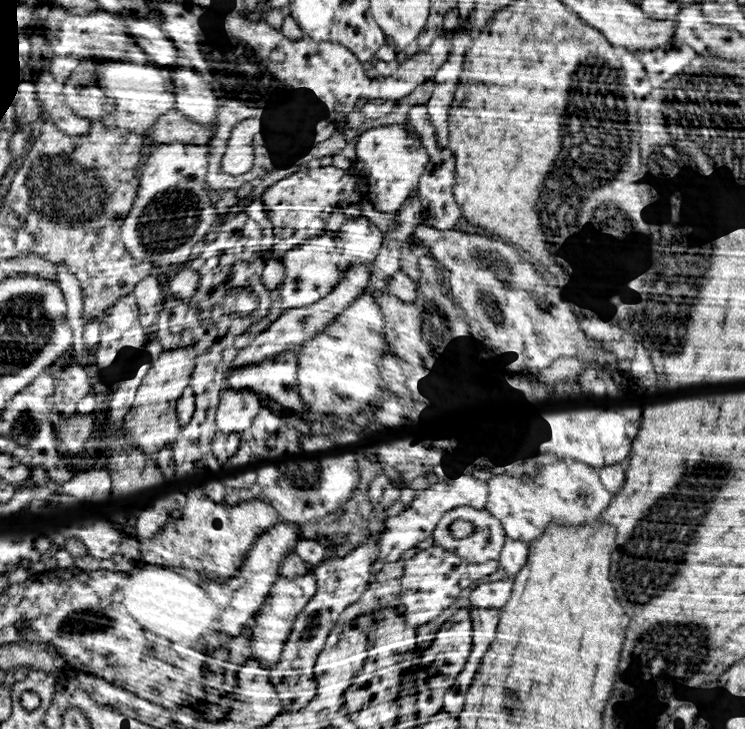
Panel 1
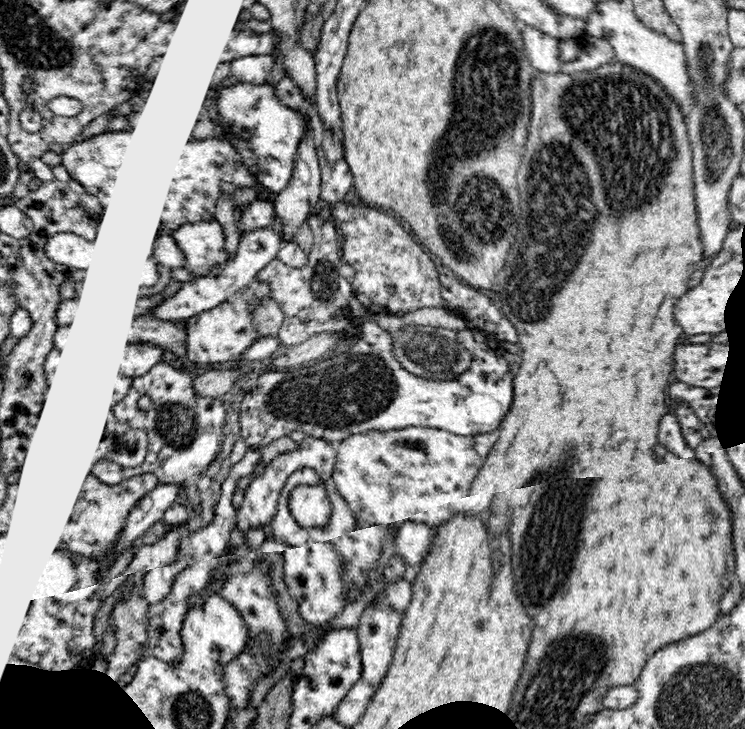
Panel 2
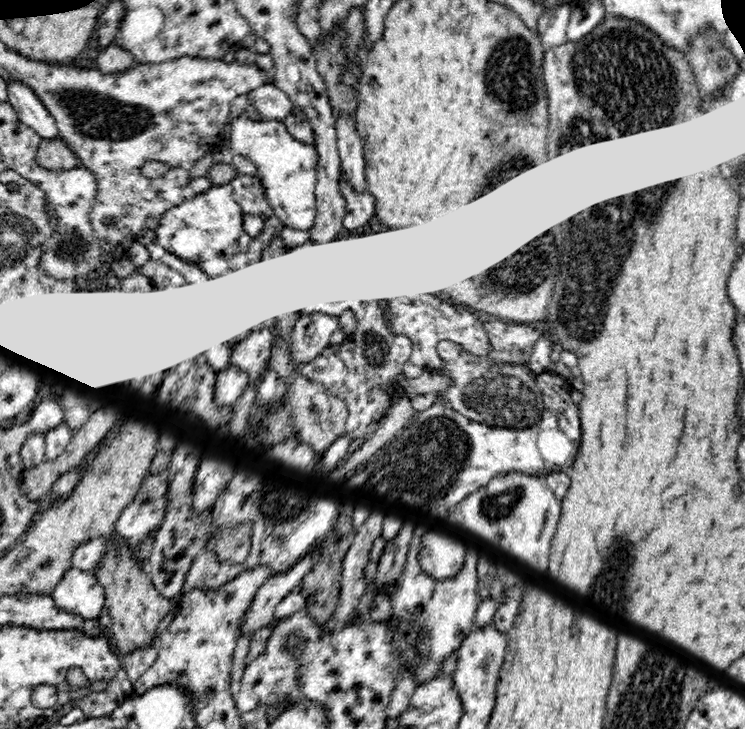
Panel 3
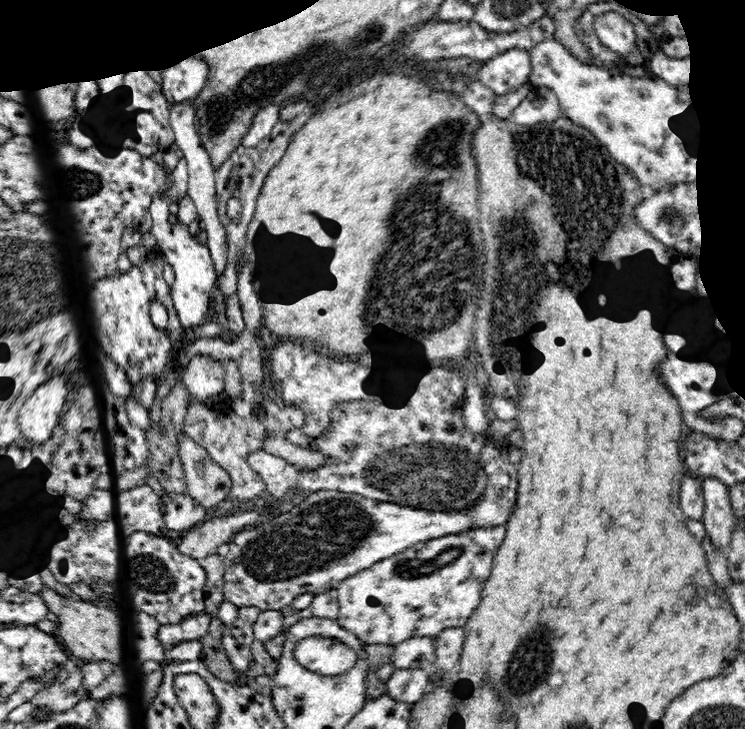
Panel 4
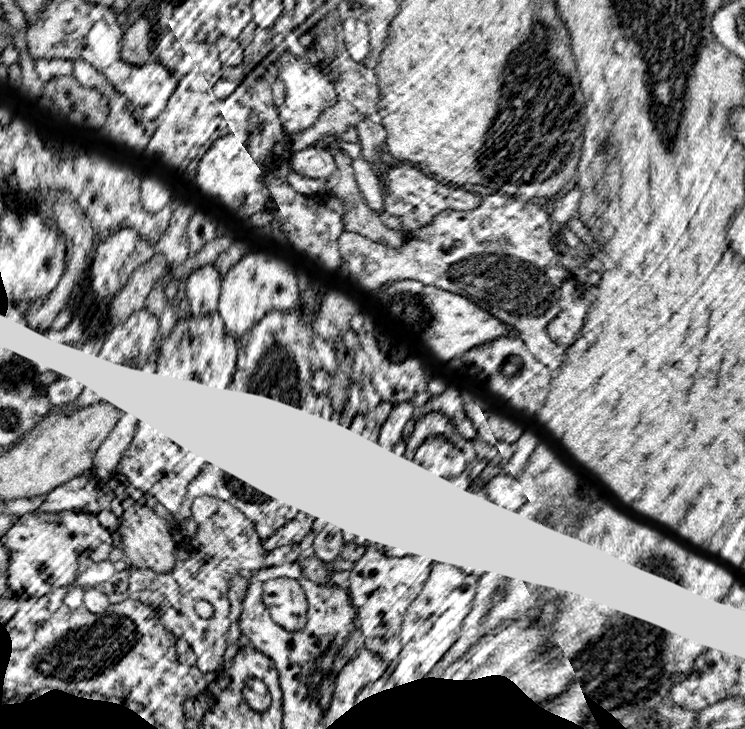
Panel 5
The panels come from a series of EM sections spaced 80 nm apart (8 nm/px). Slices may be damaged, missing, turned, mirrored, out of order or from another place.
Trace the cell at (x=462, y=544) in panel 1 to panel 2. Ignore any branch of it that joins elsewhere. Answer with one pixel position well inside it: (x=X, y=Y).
(x=359, y=549)

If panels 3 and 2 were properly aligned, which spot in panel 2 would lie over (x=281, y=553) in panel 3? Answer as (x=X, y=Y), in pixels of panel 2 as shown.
(x=170, y=466)

